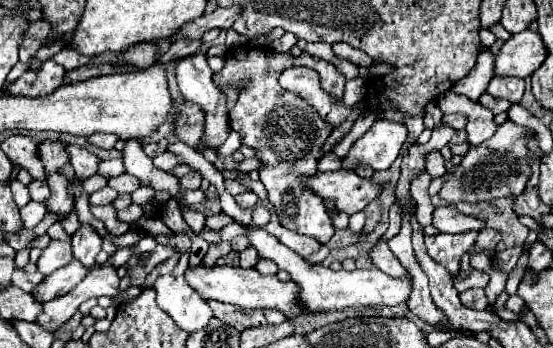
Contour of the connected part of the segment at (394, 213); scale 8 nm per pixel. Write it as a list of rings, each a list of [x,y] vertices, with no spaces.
[[[392,203],[388,215],[390,215],[390,227],[388,227],[388,231],[382,235],[384,241],[388,241],[390,237],[394,237],[394,235],[400,231],[400,205],[398,205],[398,203]]]

